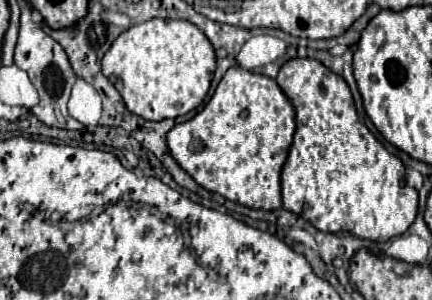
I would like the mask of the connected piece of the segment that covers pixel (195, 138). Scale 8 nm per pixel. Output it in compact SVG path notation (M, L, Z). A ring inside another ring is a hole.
M233 66L225 72L207 106L167 134L177 164L205 190L255 210L281 208L281 168L295 134L295 110L277 82Z

